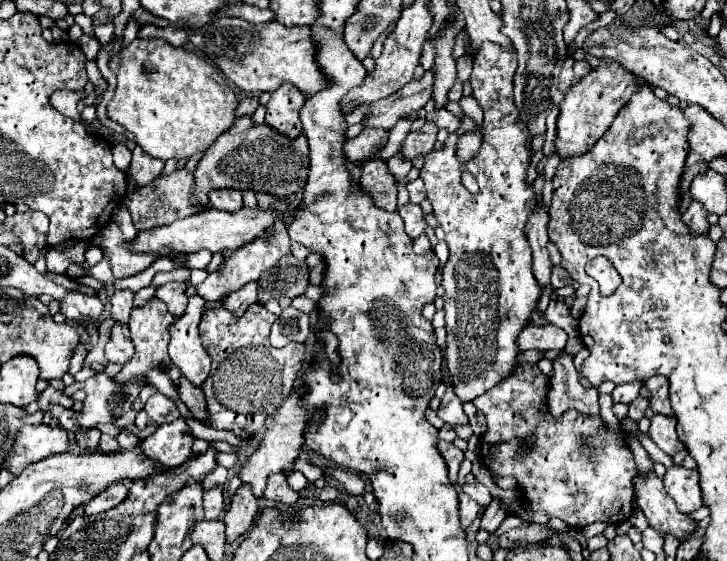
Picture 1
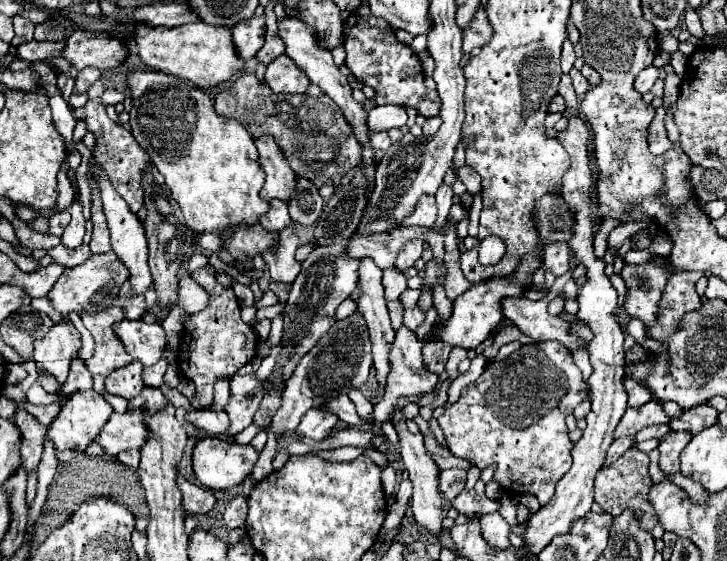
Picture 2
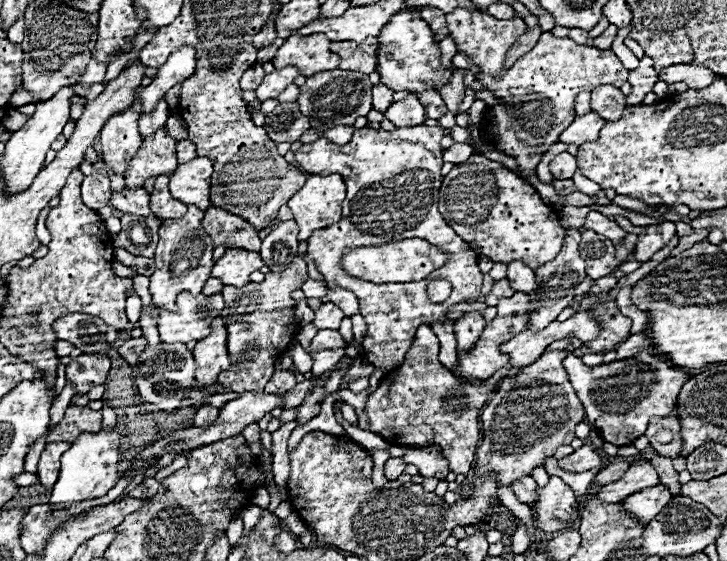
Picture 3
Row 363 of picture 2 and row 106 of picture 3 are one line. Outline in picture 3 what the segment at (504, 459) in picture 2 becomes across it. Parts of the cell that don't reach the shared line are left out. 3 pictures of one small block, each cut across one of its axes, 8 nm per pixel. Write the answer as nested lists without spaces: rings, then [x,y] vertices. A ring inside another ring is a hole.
[[[456,8],[446,14],[446,22],[448,22],[450,34],[454,36],[456,48],[460,52],[466,52],[478,64],[476,78],[484,84],[484,88],[494,92],[494,96],[498,96],[500,100],[506,100],[506,102],[500,102],[500,116],[494,116],[494,106],[492,106],[492,116],[486,116],[484,138],[488,142],[492,142],[498,150],[504,150],[508,156],[516,158],[516,162],[520,164],[520,170],[524,174],[536,172],[536,166],[542,156],[534,156],[534,154],[542,154],[548,150],[548,146],[558,142],[562,128],[566,128],[566,124],[570,124],[570,120],[574,120],[574,116],[576,116],[574,98],[580,90],[594,90],[600,84],[612,84],[612,86],[620,88],[628,78],[628,70],[622,66],[622,62],[616,58],[616,54],[612,50],[598,50],[598,48],[586,46],[586,44],[580,46],[580,44],[574,44],[570,38],[556,38],[550,32],[544,32],[540,36],[538,44],[528,54],[518,58],[512,68],[504,70],[504,58],[506,58],[508,50],[526,32],[524,20],[520,16],[514,16],[510,20],[498,20],[476,8]]]

